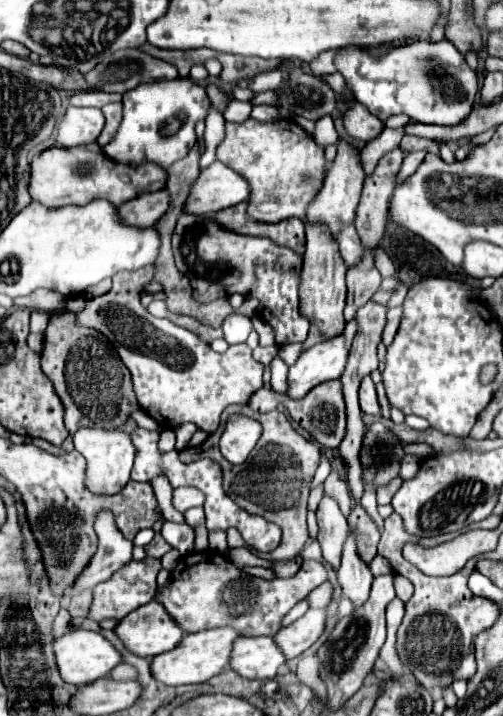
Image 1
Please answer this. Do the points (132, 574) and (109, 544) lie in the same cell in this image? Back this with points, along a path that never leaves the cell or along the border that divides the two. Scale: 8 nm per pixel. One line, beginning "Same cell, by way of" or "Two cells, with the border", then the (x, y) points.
Two cells, with the border (92, 592), (98, 584), (110, 579), (111, 575), (115, 574), (115, 571), (135, 560)

